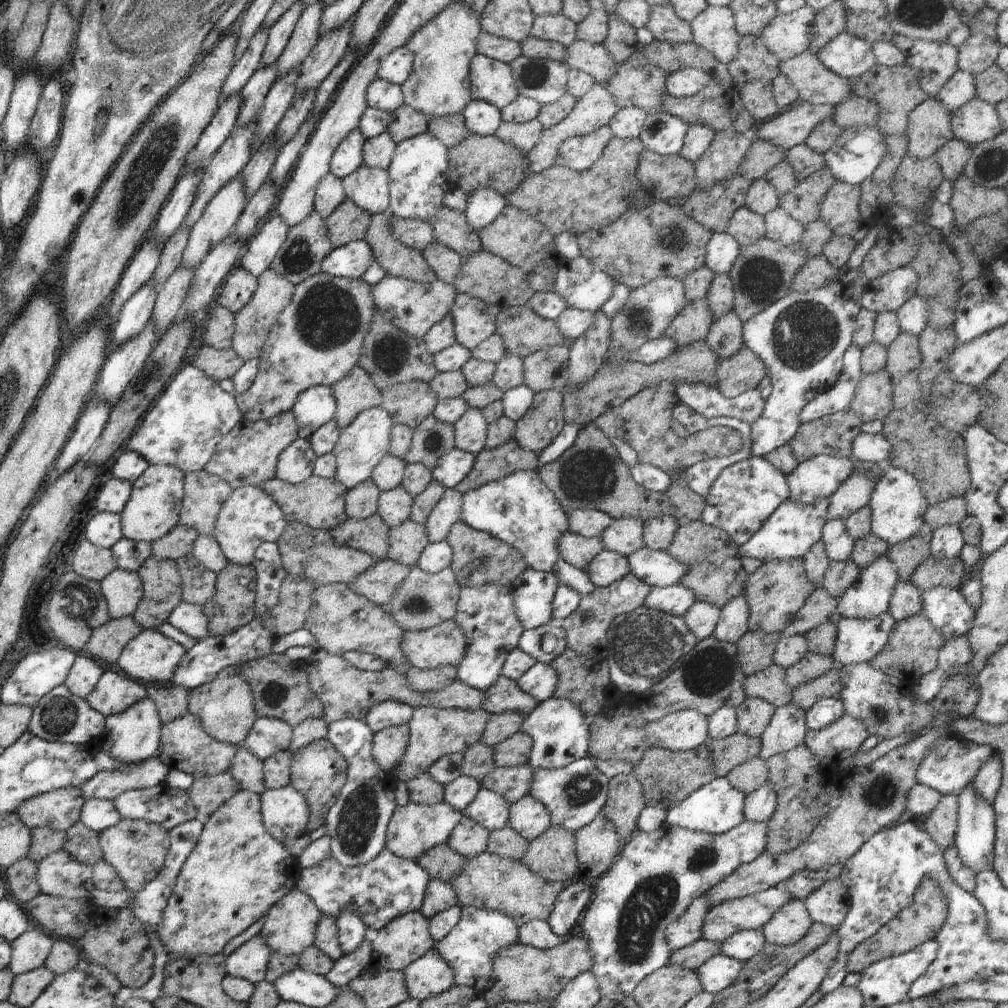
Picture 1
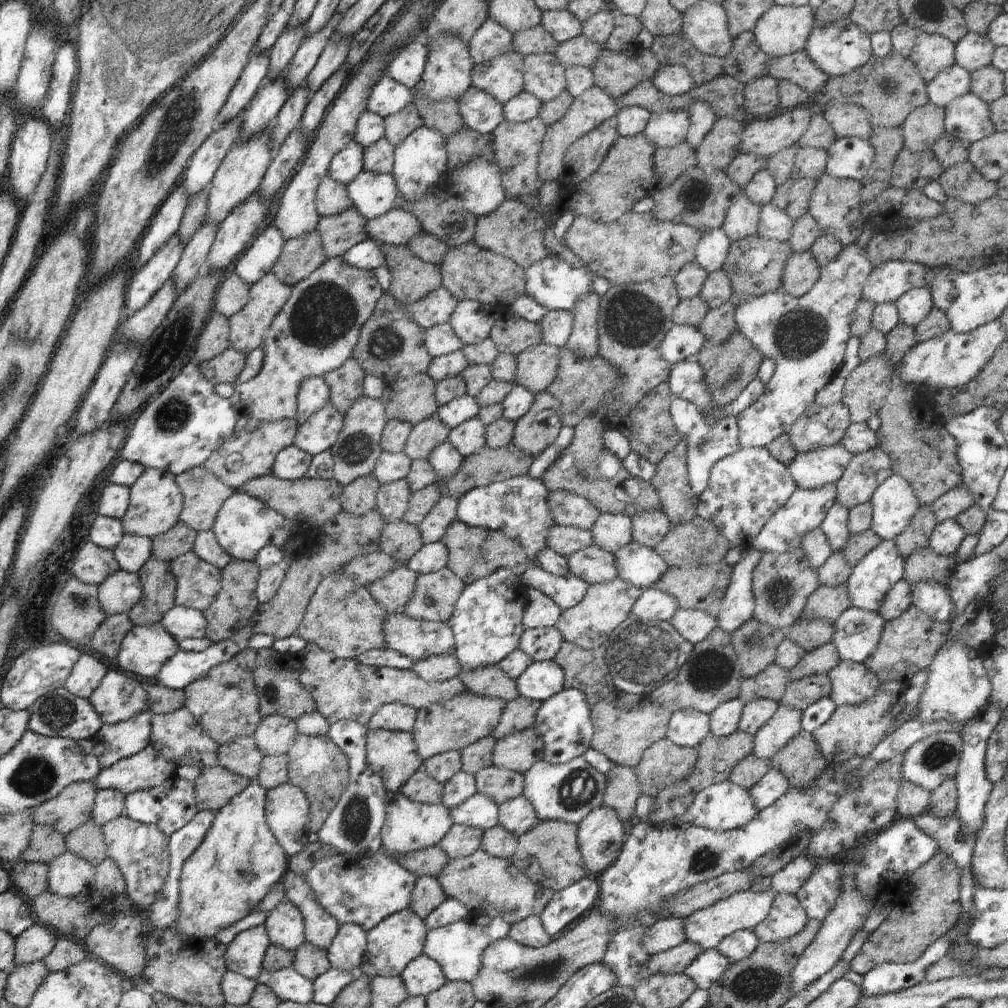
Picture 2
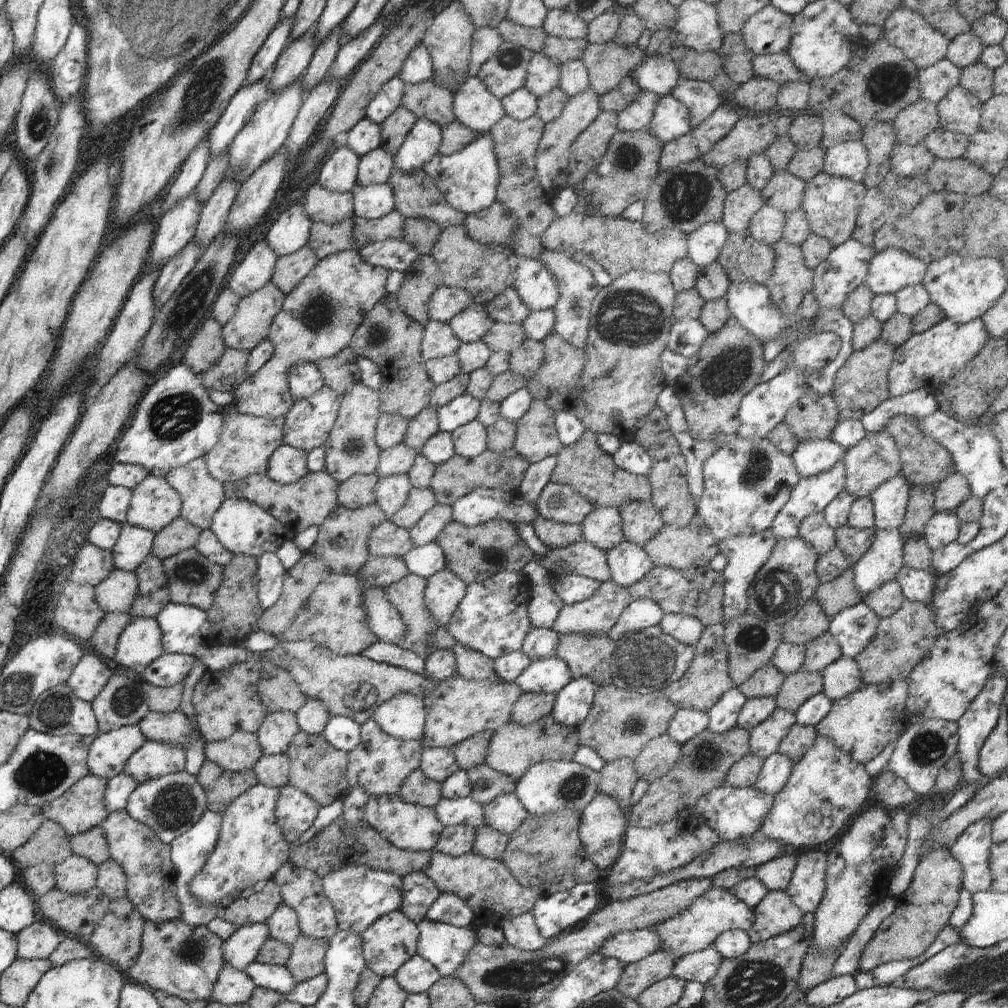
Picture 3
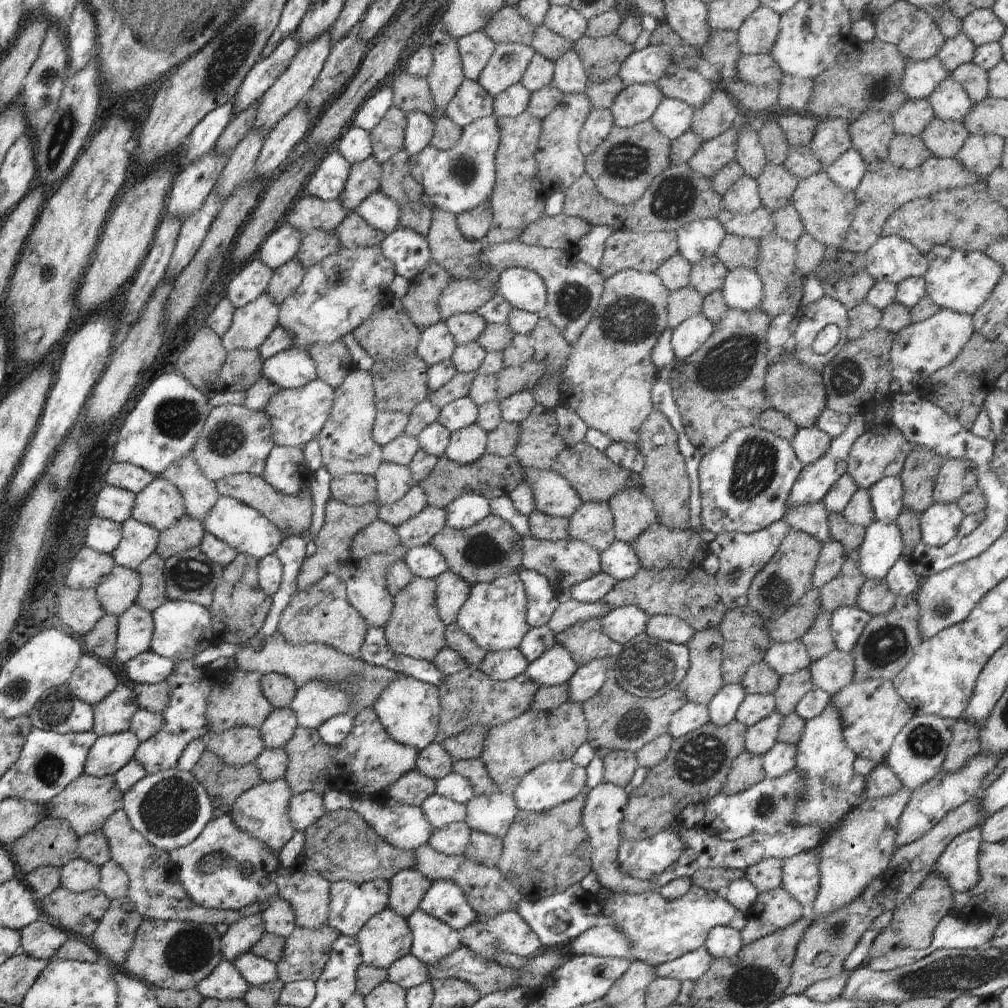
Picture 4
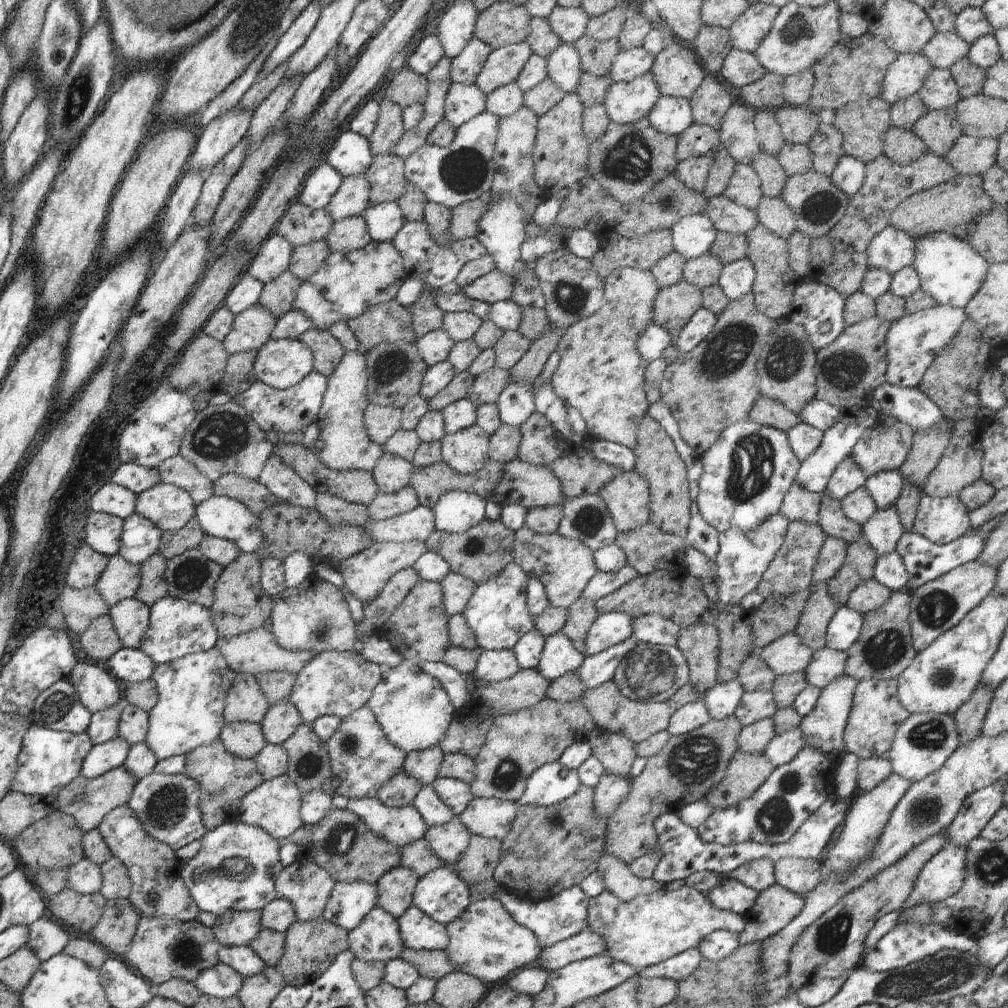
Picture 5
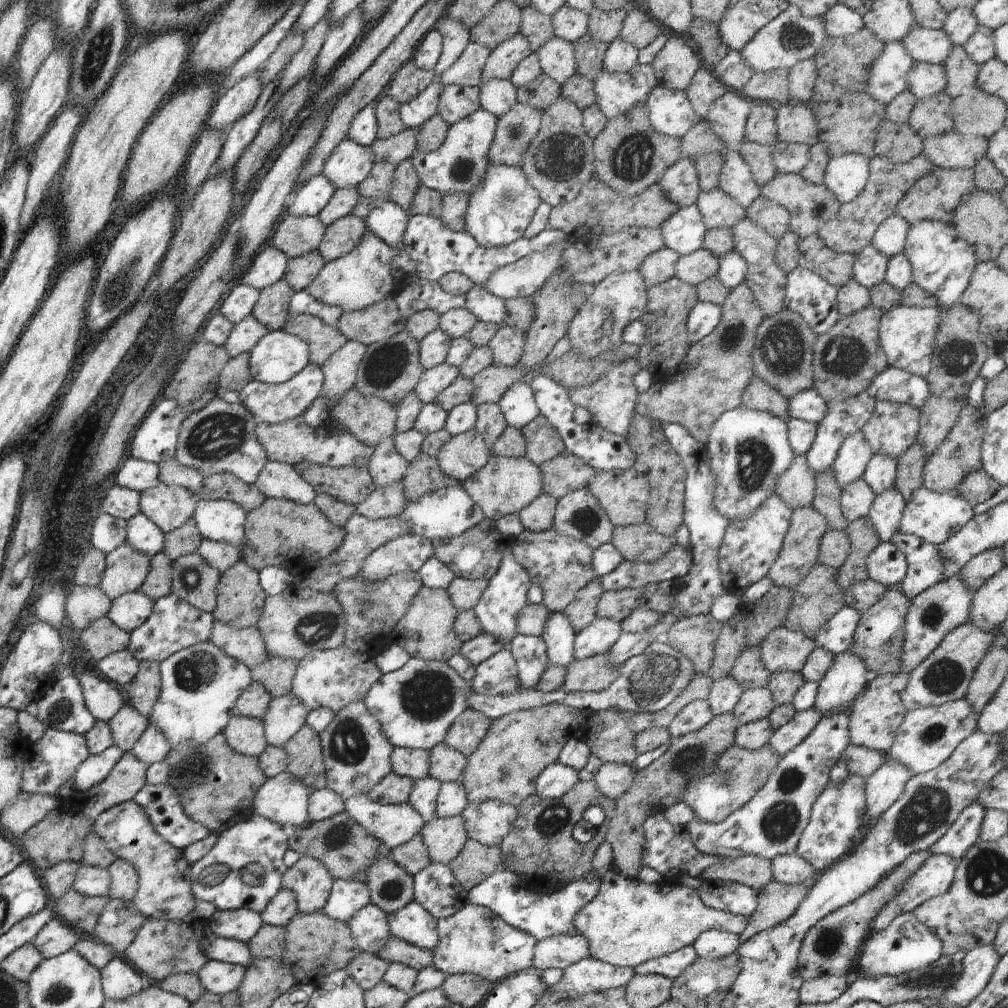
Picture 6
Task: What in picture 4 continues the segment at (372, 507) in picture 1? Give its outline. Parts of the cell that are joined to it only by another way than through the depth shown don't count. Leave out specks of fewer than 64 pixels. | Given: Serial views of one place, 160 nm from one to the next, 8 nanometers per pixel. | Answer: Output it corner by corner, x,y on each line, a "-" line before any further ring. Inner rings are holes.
352,473
330,481
331,497
349,505
378,503
375,477

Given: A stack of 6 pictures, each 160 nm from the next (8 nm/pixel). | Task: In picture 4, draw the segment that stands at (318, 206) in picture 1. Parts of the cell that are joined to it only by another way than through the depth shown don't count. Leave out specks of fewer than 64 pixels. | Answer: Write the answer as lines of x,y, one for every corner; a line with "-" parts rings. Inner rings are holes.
303,193
286,220
304,236
311,230
318,229
333,232
349,213
338,199
323,201

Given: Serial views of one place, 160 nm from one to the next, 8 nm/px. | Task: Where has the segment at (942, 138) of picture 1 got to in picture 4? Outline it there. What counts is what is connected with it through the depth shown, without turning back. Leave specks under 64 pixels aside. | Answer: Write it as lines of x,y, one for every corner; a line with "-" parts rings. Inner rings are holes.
908,99
891,117
895,134
918,137
935,114
928,99

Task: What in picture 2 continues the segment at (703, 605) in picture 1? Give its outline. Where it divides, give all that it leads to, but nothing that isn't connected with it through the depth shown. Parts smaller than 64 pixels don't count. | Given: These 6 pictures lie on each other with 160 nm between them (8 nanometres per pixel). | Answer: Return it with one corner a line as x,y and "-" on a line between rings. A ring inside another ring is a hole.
680,609
669,620
670,624
684,637
684,640
695,645
710,636
717,627
717,619
704,611

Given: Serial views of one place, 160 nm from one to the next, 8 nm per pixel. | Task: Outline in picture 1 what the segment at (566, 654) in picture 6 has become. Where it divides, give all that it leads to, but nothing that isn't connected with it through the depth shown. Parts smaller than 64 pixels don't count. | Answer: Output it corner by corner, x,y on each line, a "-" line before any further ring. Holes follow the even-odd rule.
537,662
517,680
518,686
538,702
553,696
558,684
558,674
549,663

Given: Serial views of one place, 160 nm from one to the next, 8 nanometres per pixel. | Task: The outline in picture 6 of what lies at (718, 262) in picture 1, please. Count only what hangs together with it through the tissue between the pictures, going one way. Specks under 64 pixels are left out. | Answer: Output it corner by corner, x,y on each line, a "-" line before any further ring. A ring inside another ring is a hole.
696,204
680,207
660,226
665,246
679,255
687,255
703,248
704,235
708,230

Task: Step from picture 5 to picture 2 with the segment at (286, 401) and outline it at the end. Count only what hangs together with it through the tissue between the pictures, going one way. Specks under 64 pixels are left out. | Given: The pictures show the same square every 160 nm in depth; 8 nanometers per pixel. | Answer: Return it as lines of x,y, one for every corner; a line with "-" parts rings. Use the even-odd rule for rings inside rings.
330,402
325,404
323,409
316,411
310,418
307,418
304,424
297,426
293,445
312,456
320,454
326,449
330,449
336,442
343,426
343,414

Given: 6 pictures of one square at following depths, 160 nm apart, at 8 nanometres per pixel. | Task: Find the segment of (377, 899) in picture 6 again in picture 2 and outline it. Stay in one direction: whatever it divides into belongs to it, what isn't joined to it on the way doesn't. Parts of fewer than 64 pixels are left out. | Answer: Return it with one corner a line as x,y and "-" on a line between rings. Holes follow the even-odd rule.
430,875
417,877
409,908
425,920
433,909
438,908
447,897
436,877

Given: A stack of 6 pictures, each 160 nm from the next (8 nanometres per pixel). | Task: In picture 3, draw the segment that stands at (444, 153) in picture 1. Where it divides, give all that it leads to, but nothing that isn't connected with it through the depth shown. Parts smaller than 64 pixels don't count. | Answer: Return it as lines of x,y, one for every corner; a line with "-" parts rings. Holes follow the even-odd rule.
417,119
395,154
394,163
401,171
413,173
438,154
440,143
441,128
431,120

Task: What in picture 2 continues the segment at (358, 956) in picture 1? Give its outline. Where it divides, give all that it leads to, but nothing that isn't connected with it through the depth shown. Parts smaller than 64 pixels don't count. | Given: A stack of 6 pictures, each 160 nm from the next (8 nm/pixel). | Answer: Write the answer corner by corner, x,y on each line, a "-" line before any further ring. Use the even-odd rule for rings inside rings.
330,968
313,980
313,997
311,1002
328,1005
335,1002
339,992
350,984
358,973

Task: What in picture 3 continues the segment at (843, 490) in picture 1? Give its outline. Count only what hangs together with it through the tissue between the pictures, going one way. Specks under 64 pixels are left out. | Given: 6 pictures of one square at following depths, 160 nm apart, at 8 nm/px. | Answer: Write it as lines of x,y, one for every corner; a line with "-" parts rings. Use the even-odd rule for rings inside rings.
885,430
874,434
866,433
857,445
847,449
843,458
846,471
845,489
855,499
870,496
882,483
900,475
900,451
894,439

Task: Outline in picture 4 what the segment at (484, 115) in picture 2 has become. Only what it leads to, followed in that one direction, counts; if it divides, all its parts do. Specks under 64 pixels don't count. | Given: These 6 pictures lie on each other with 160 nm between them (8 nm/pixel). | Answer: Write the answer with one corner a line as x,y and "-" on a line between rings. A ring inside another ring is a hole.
465,78
448,103
445,114
454,124
464,128
475,120
492,115
493,100
478,81

